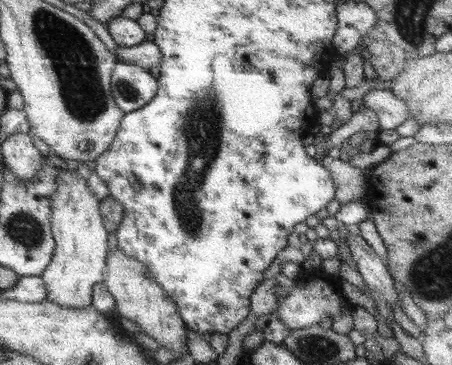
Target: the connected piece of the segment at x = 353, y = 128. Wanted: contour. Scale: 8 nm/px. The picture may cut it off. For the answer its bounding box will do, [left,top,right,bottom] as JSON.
[305,105,378,156]

